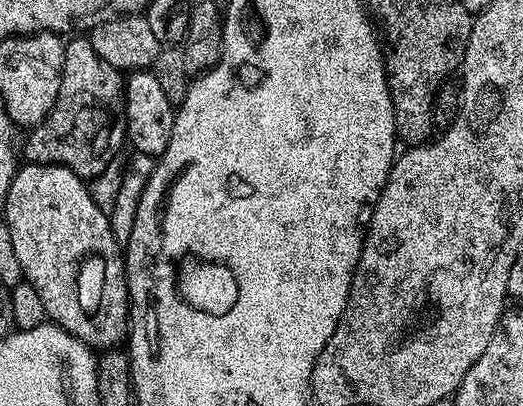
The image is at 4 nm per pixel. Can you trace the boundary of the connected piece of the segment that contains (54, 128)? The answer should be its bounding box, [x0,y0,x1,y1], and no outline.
[25,38,125,178]

